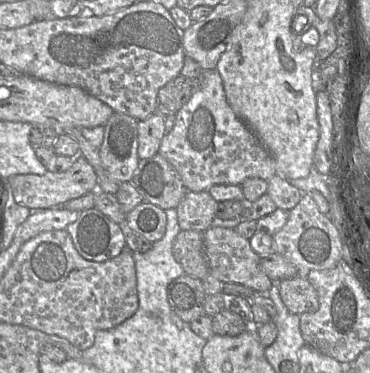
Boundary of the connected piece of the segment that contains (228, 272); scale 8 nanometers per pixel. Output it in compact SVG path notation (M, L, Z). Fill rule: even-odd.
M211 226L203 232L204 248L209 265L209 274L223 283L242 284L260 292L268 292L273 281L261 270L261 257L252 249L250 241L235 228Z

